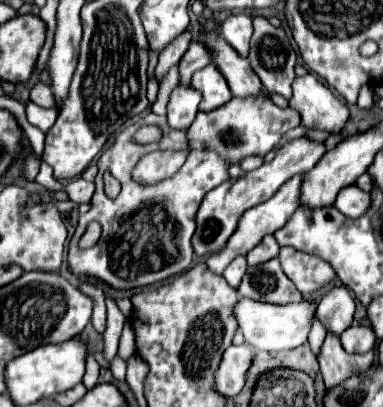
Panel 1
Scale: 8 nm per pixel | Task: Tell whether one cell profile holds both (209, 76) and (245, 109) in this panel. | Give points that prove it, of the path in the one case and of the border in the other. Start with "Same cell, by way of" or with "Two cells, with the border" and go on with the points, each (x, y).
Two cells, with the border (199, 111), (211, 112), (211, 110), (223, 106), (223, 104), (226, 104), (234, 97)

